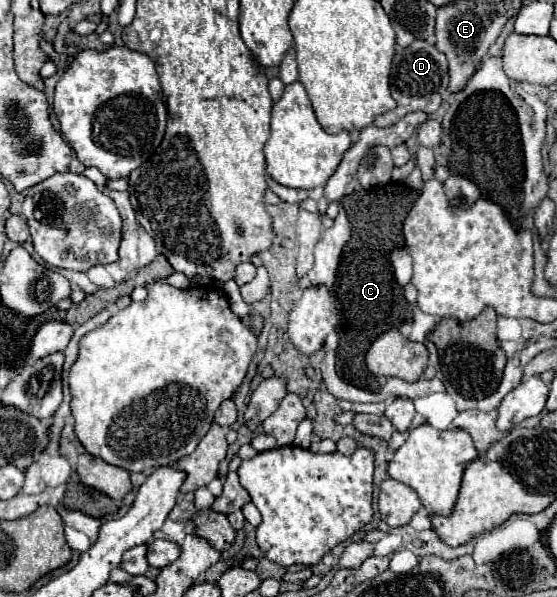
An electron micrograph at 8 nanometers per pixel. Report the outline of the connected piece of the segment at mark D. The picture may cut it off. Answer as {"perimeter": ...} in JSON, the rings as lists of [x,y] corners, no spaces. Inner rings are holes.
{"perimeter":[[[422,39],[414,41],[410,47],[400,49],[394,55],[394,63],[392,63],[390,91],[392,91],[392,97],[396,99],[398,107],[394,111],[386,111],[386,113],[378,115],[374,125],[376,127],[390,127],[410,111],[424,111],[428,115],[434,113],[442,103],[442,95],[444,95],[446,87],[448,87],[448,61],[446,61],[446,55],[440,53],[434,45],[430,45]]]}

